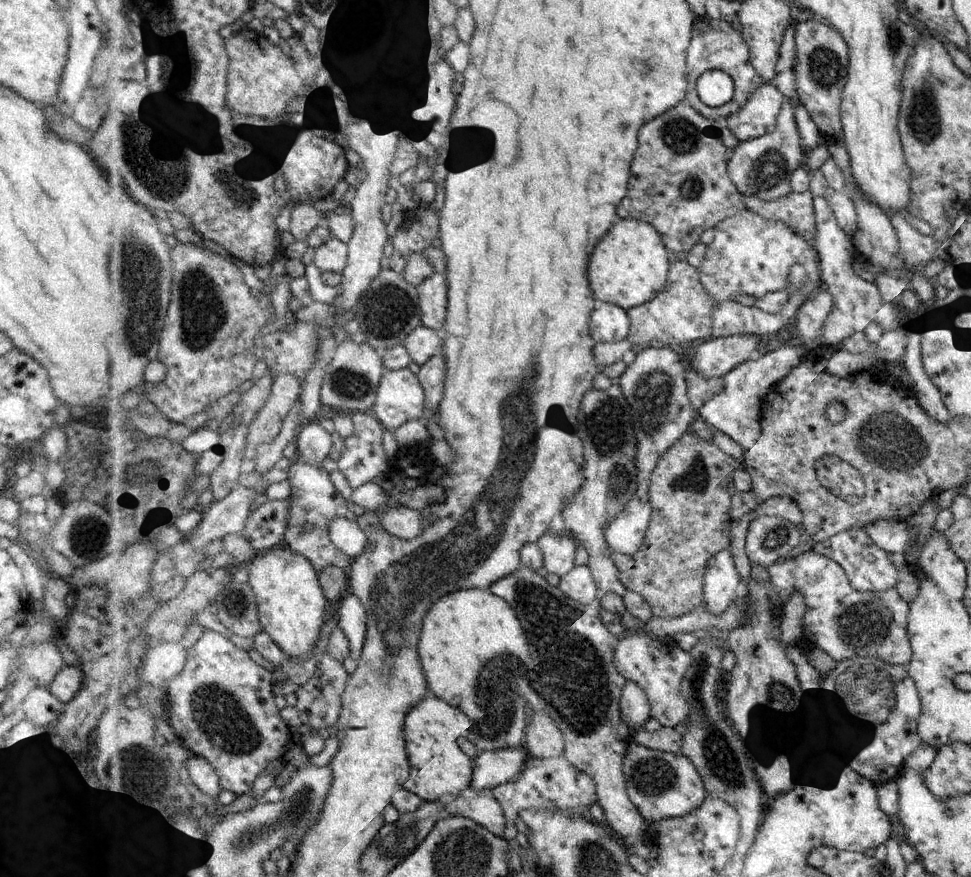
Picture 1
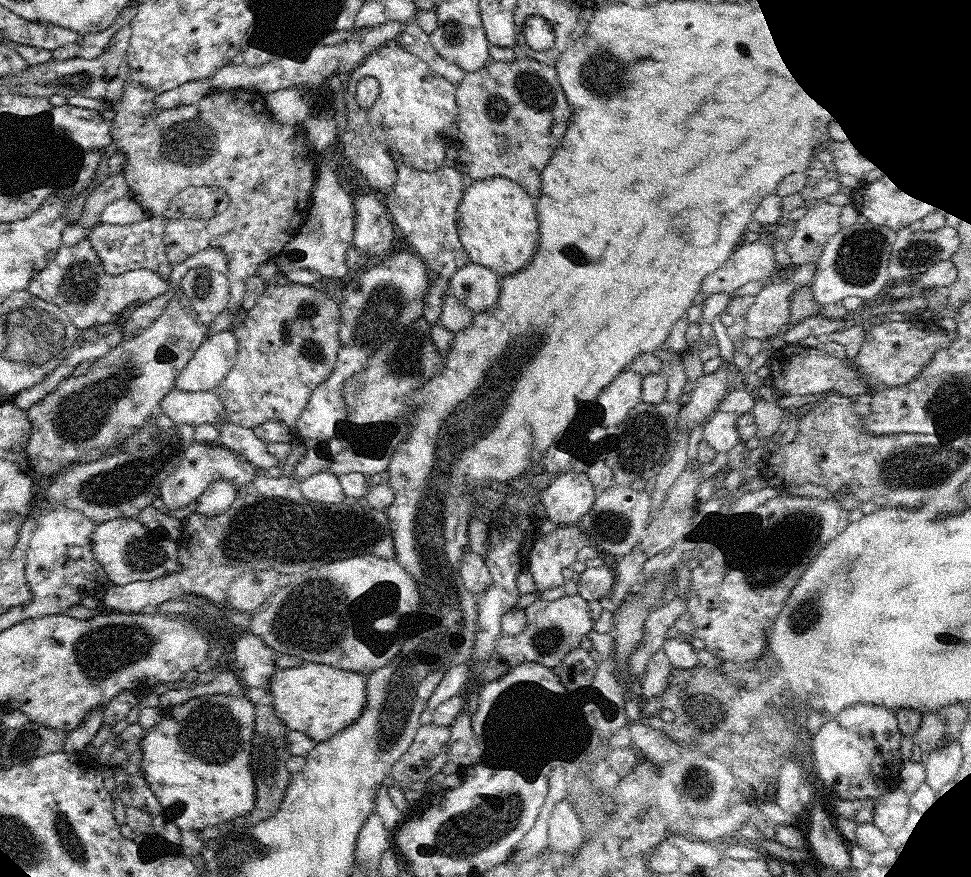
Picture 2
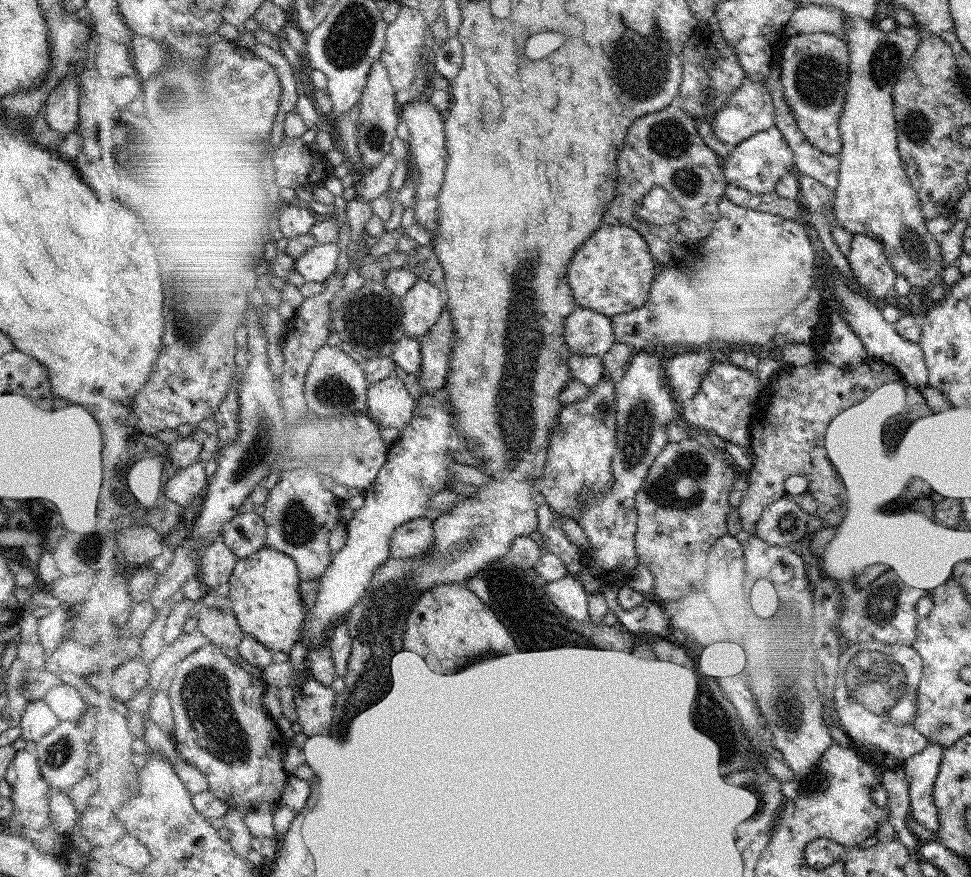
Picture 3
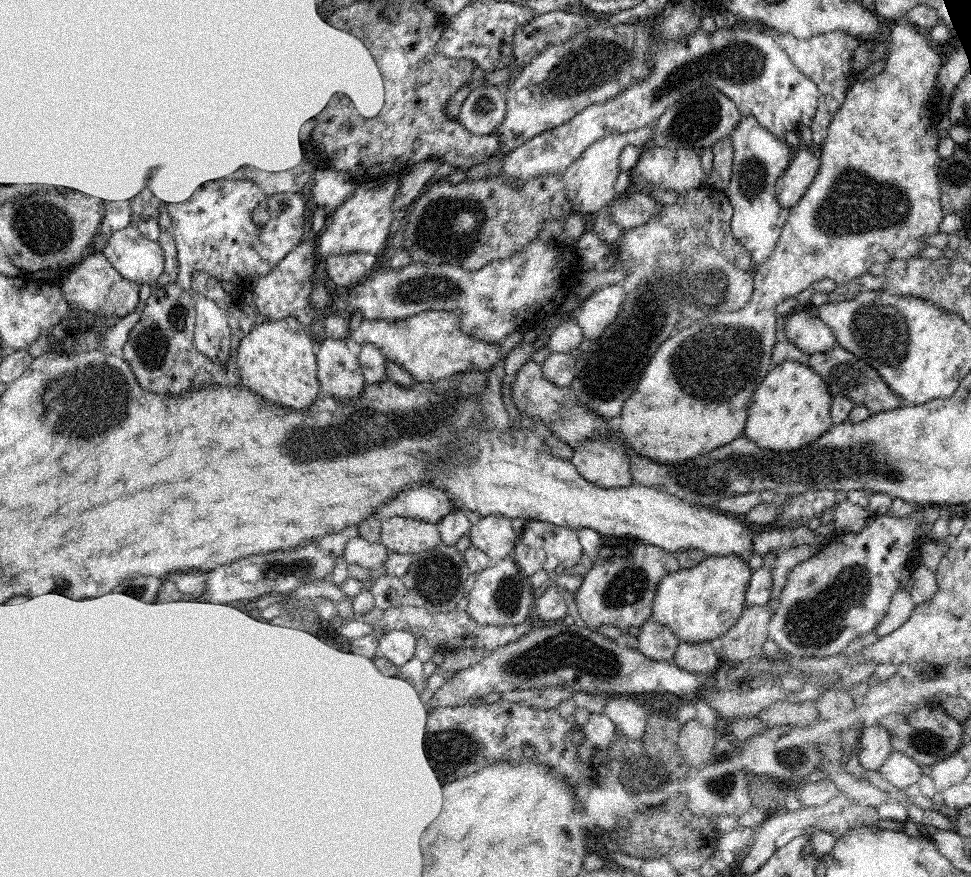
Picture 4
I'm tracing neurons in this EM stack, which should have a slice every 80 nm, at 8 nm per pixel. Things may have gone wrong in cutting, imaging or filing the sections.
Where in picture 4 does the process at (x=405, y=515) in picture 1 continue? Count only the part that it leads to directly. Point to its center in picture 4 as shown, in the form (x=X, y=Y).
(x=603, y=463)

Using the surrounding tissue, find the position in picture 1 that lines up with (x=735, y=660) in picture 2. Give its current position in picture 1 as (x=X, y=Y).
(x=157, y=412)

